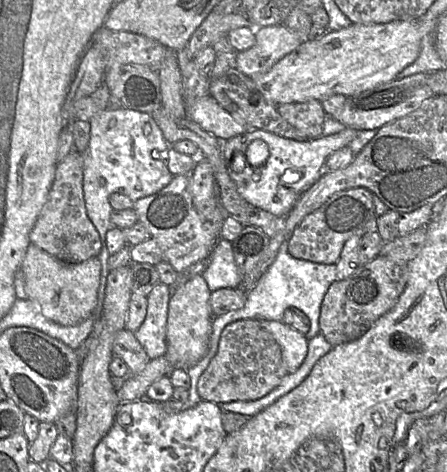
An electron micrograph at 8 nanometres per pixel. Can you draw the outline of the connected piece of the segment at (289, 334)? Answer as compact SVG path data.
M257 319L281 348L282 362L287 373L295 372L304 361L308 351L308 340L304 334L284 322Z

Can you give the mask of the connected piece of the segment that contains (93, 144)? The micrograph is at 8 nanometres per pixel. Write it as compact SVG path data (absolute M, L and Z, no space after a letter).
M109 107L105 110L102 110L95 116L93 116L90 120L90 139L87 149L81 154L82 163L83 163L83 174L89 173L92 176L92 179L99 179L101 183L106 185L106 202L110 205L109 197L113 193L119 193L125 196L128 196L131 200L136 201L138 199L150 196L159 192L161 189L166 187L173 179L173 175L167 168L167 155L168 151L171 148L171 144L169 144L157 125L156 121L151 117L151 115L139 111L134 111L130 109L125 109L122 107Z

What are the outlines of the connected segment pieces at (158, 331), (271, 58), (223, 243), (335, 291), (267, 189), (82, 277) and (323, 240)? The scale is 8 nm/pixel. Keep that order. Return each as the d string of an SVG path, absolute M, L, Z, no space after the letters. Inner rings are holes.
M157 284L147 296L146 317L134 332L150 359L160 357L166 352L166 325L168 305L173 287Z
M272 25L255 29L255 44L242 52L237 52L234 66L248 77L257 76L269 71L272 66L295 50L302 42L301 37L284 25Z
M220 238L211 254L206 269L201 274L210 292L221 288L237 288L243 279L233 254L232 242Z
M376 256L358 267L348 278L330 285L321 303L320 333L332 347L358 339L396 304L405 283L406 265Z
M346 127L334 135L299 142L264 130L250 129L244 134L223 141L221 149L229 176L235 182L240 196L250 205L275 217L286 217L300 196L319 179L328 156L338 149L348 147L357 131L359 130ZM253 140L262 140L268 146L268 157L260 167L251 165L249 158L244 156Z
M30 244L20 271L24 274L28 299L39 306L47 319L63 326L74 326L93 315L98 301L101 275L98 257L77 264L67 264Z
M351 188L329 197L318 209L306 215L287 240L287 252L294 258L320 264L335 264L346 241L353 235L364 236L377 230L373 194L365 188Z

